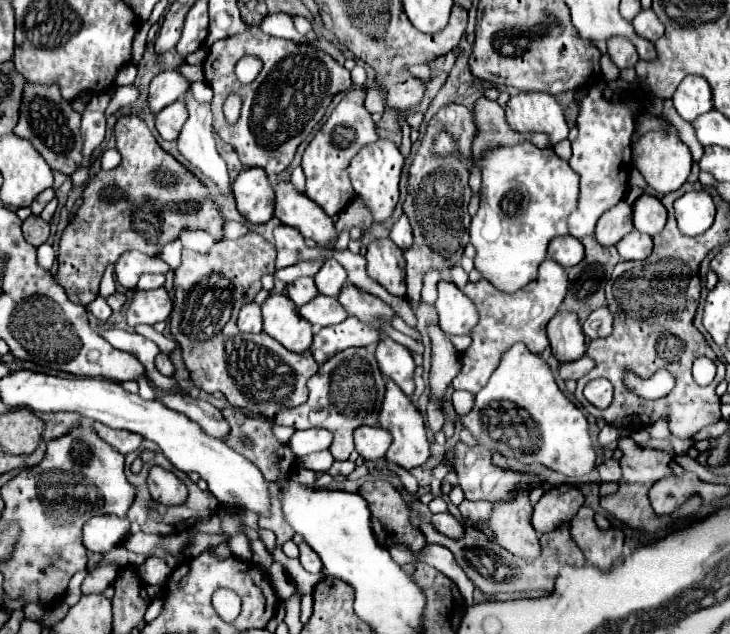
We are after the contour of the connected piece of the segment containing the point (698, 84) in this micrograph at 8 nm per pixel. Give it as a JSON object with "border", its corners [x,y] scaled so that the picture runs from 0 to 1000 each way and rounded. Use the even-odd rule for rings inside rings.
{"border":[[[940,120],[929,132],[929,139],[926,139],[923,151],[921,151],[921,161],[923,161],[929,180],[937,189],[948,192],[959,180],[975,174],[975,142],[973,142],[973,132],[962,120]]]}

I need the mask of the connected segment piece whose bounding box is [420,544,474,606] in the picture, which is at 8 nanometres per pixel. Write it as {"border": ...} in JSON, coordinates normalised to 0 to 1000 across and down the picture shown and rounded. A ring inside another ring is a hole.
{"border":[[[584,858],[584,864],[575,871],[575,886],[584,886],[589,893],[595,893],[597,899],[603,899],[608,909],[614,909],[627,927],[630,937],[636,940],[638,953],[647,953],[647,934],[649,934],[649,921],[644,918],[644,912],[633,902],[633,896],[627,893],[627,886],[622,883],[622,874],[603,861],[603,858]]]}

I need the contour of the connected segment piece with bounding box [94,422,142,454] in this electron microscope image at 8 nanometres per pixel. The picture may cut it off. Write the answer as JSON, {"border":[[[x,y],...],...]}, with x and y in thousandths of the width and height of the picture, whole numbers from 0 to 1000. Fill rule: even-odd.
{"border":[[[129,666],[129,675],[132,675],[134,688],[140,694],[145,694],[164,716],[175,716],[175,713],[186,710],[195,697],[195,688],[175,681],[175,678],[153,678],[153,675],[148,675],[145,669],[137,669],[137,666]]]}

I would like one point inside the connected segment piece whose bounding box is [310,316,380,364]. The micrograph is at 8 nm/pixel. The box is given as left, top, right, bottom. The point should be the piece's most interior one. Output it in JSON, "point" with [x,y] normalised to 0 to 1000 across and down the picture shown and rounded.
{"point":[456,535]}

